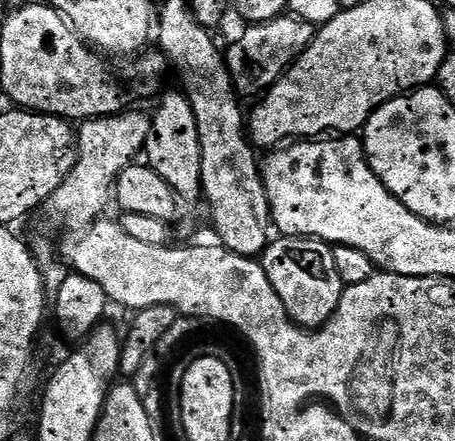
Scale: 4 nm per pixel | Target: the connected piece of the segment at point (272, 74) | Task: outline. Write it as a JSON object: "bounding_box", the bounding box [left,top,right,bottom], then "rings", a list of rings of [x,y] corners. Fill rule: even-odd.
{"bounding_box":[226,16,317,96],"rings":[[[281,16],[269,22],[249,25],[240,34],[240,39],[226,50],[226,65],[232,73],[232,85],[237,95],[260,96],[273,86],[289,66],[308,49],[316,36],[317,27],[300,18]]]}

